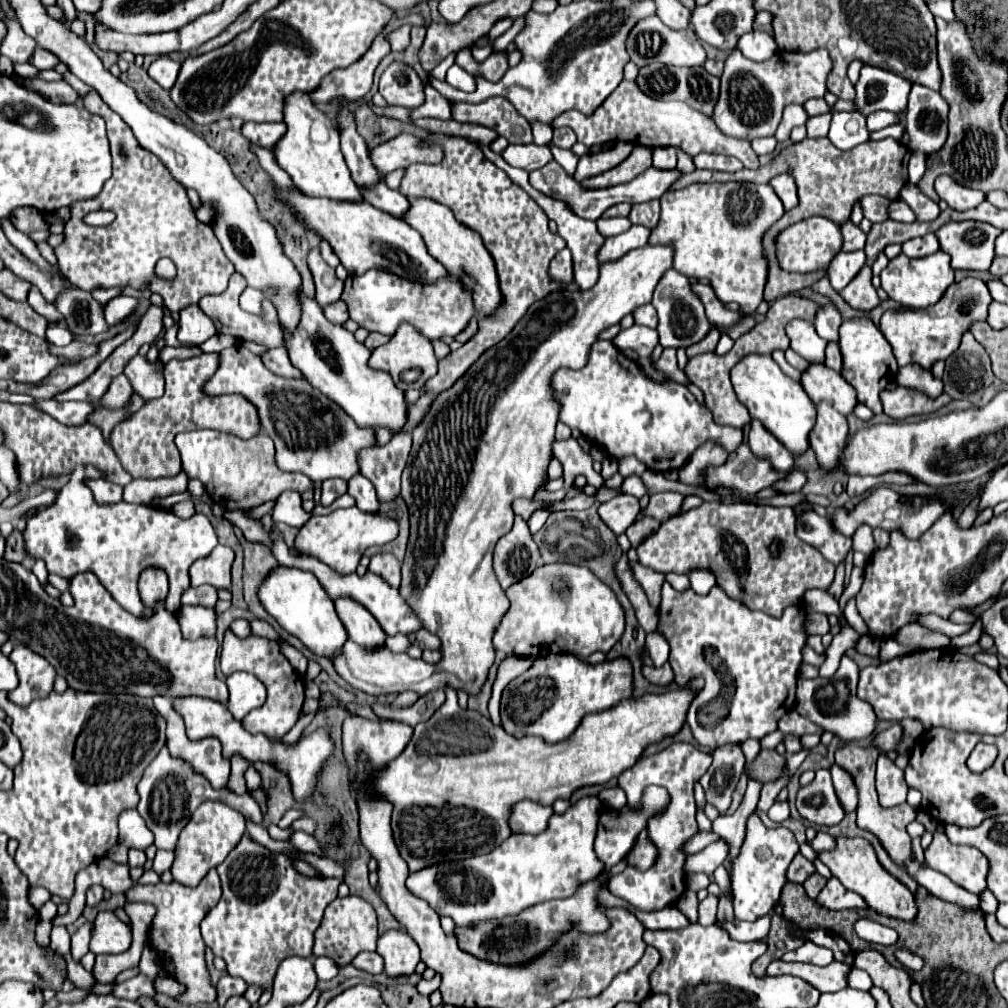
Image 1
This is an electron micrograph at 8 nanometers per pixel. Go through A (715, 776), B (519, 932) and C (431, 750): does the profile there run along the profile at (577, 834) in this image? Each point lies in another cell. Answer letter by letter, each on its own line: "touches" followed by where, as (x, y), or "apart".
A: apart
B: touches (526, 908)
C: touches (462, 858)

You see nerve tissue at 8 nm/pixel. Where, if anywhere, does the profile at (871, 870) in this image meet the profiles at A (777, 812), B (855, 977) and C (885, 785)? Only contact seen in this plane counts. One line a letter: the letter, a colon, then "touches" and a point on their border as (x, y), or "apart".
A: apart
B: apart
C: apart

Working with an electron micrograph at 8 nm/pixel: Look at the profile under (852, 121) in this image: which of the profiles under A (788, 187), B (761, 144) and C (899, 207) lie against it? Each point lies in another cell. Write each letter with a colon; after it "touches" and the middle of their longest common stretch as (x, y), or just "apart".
A: apart
B: apart
C: apart

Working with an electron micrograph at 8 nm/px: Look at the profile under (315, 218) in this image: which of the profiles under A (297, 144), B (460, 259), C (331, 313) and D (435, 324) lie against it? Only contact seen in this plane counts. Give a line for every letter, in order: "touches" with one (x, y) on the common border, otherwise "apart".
A: touches (326, 197)
B: touches (426, 246)
C: apart
D: touches (399, 276)

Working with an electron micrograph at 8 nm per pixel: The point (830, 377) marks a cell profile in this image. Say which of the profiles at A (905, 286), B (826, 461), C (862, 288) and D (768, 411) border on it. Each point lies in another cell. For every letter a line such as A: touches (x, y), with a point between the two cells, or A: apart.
A: apart
B: touches (832, 406)
C: apart
D: touches (807, 394)

